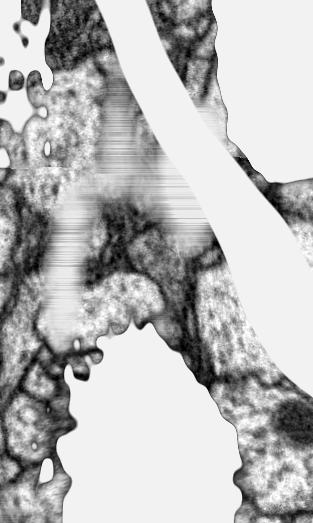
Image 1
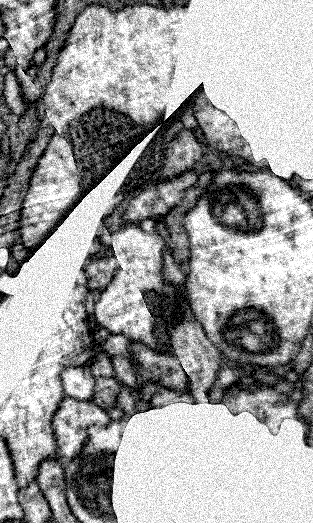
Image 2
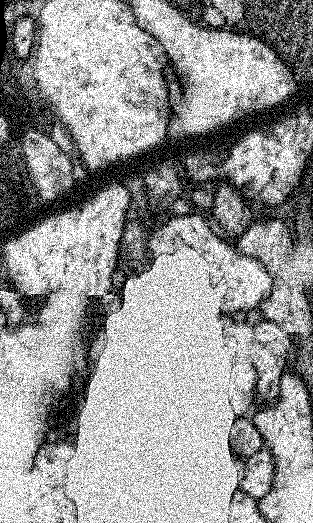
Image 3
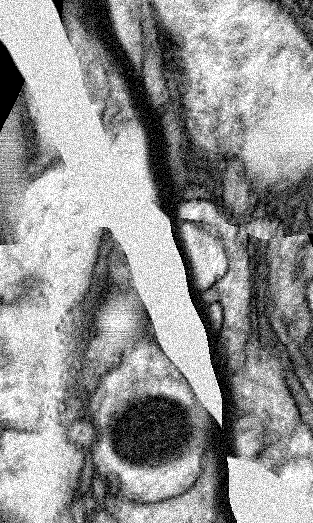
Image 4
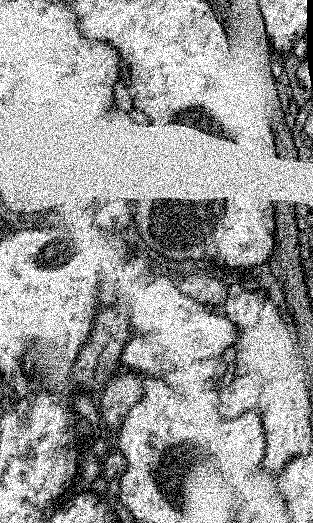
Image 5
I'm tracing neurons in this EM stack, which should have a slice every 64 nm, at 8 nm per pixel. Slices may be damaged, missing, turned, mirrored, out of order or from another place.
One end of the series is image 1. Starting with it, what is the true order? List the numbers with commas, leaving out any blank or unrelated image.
1, 4, 3, 5, 2

